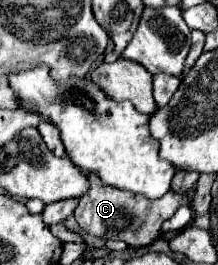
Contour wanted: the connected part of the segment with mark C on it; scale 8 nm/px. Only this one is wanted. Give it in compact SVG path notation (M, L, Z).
M88 176L90 178L90 192L80 198L74 218L78 226L92 236L100 236L106 240L124 240L128 246L146 246L152 240L158 238L160 226L164 220L168 220L176 208L186 200L186 196L174 196L174 192L166 192L166 196L158 200L146 200L144 196L134 196L130 192L122 192L118 188L110 188L98 180L98 176Z

